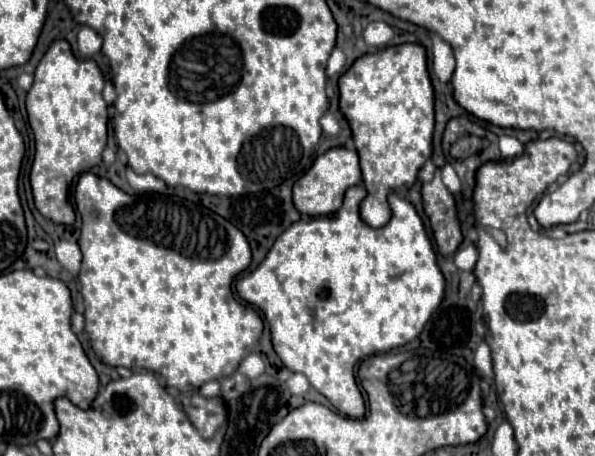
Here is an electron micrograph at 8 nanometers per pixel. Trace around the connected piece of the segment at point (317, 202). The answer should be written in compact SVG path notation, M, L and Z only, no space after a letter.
M330 148L328 152L320 154L314 164L310 166L310 170L296 180L294 188L292 188L292 202L296 206L296 210L300 214L306 216L326 216L336 212L342 206L342 196L346 192L346 188L360 184L360 168L358 168L358 154L356 150L348 150L348 148Z

